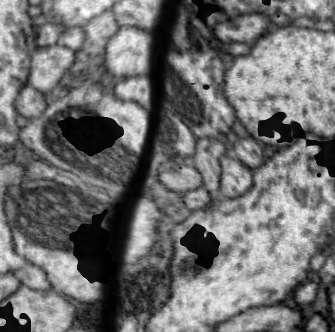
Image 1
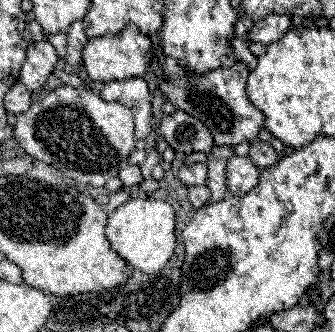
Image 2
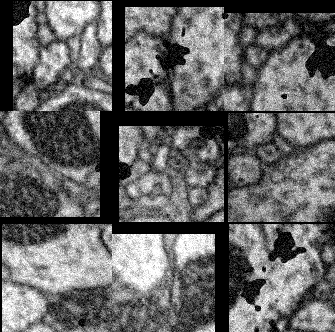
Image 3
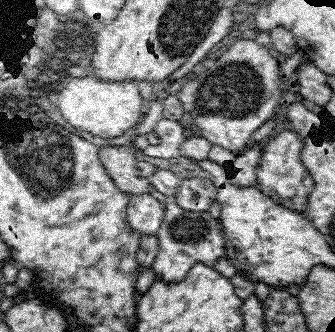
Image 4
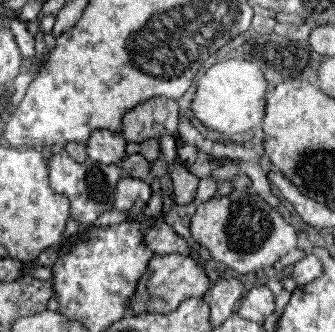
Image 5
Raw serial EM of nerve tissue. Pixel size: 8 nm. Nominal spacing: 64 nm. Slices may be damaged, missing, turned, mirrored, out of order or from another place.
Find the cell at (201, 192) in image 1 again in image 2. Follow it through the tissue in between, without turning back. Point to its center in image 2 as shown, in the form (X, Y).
(198, 196)

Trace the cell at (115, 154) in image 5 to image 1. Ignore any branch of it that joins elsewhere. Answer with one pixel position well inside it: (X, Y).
(237, 176)

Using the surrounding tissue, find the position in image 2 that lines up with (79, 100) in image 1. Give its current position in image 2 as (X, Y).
(67, 98)

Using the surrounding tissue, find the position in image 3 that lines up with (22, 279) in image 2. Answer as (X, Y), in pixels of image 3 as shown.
(16, 280)

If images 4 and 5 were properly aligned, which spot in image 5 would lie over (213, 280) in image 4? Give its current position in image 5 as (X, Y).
(53, 225)

